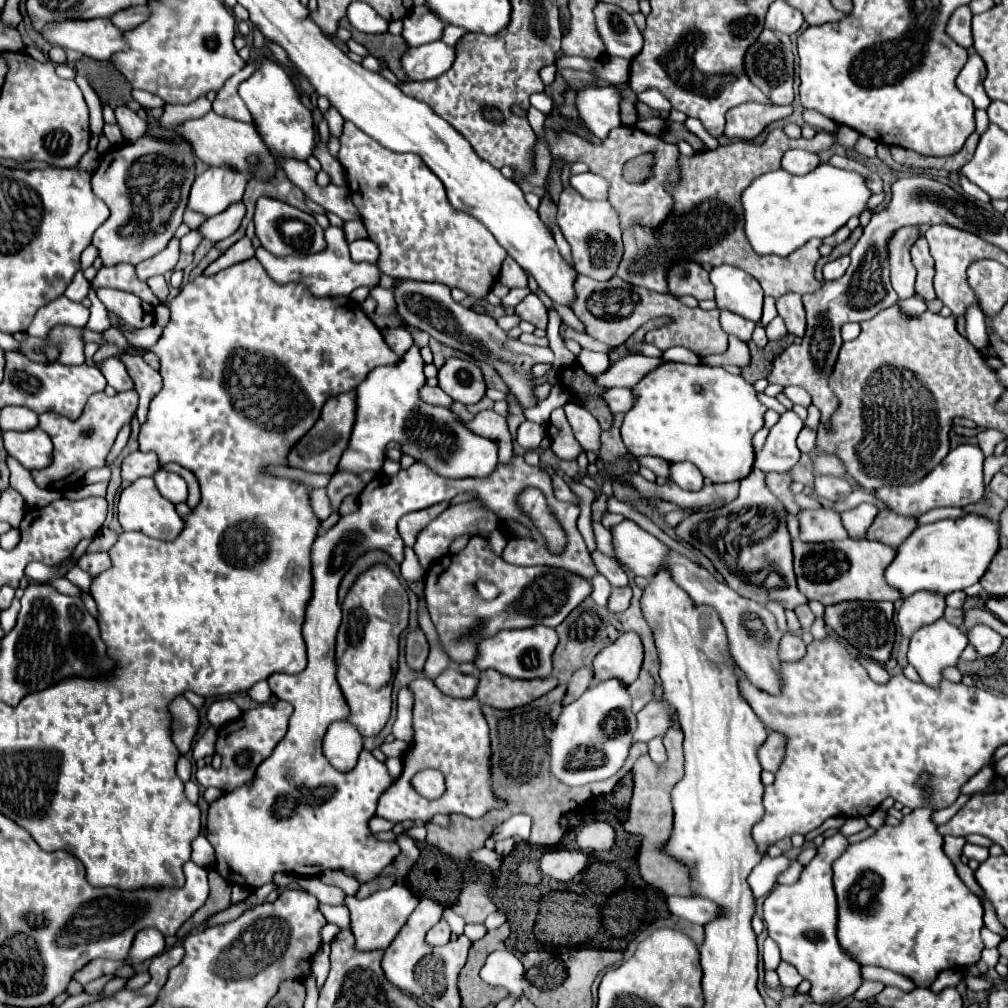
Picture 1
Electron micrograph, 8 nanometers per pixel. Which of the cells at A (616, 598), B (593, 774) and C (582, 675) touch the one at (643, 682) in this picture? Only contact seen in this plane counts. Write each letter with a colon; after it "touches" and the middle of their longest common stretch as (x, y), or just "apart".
A: apart
B: touches (630, 700)
C: apart

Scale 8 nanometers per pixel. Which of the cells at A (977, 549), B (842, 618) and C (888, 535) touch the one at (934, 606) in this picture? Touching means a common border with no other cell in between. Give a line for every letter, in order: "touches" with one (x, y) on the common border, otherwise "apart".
A: touches (925, 590)
B: touches (895, 622)
C: apart

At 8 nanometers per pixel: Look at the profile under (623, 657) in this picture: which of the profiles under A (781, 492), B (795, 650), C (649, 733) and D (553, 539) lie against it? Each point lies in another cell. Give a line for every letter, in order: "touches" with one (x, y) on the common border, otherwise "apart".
A: apart
B: apart
C: apart
D: apart

